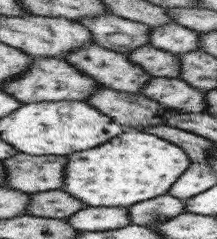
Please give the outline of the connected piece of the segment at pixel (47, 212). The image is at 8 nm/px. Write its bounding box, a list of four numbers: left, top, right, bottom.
[26,191,86,220]

